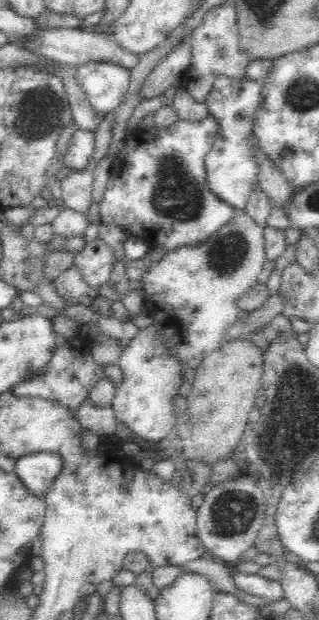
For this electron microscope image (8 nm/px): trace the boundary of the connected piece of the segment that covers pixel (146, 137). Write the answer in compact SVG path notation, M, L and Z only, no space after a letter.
M211 112L198 120L181 118L165 127L153 126L146 130L137 127L130 131L126 137L127 145L119 155L115 155L111 175L99 203L100 221L89 223L85 228L86 241L97 239L101 225L115 224L127 235L146 241L151 247L161 247L163 251L203 244L232 218L235 211L206 188L204 159L220 132L221 122Z

